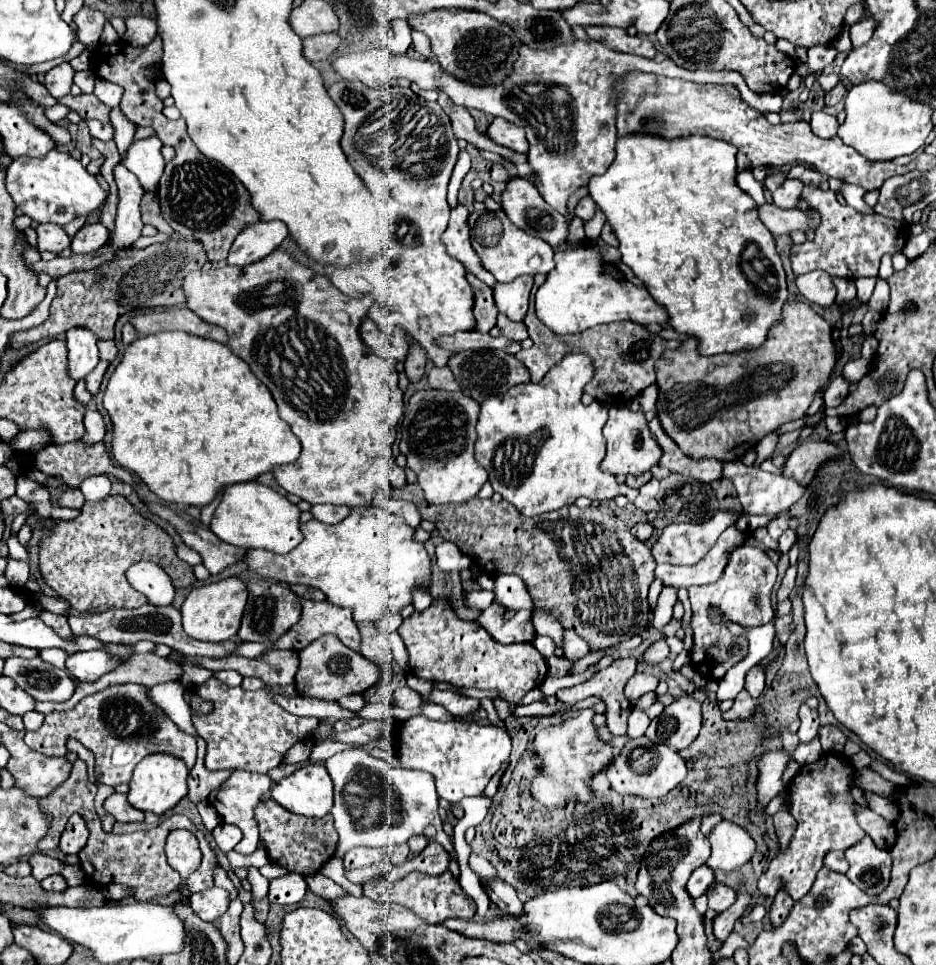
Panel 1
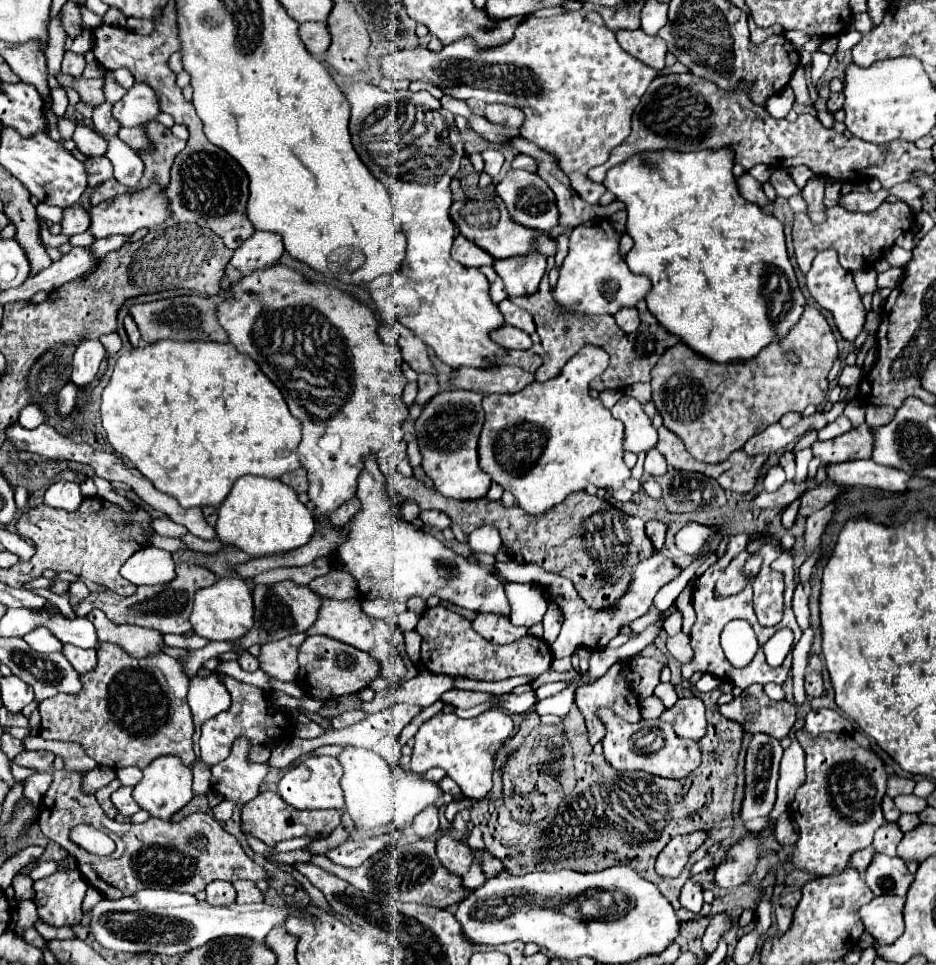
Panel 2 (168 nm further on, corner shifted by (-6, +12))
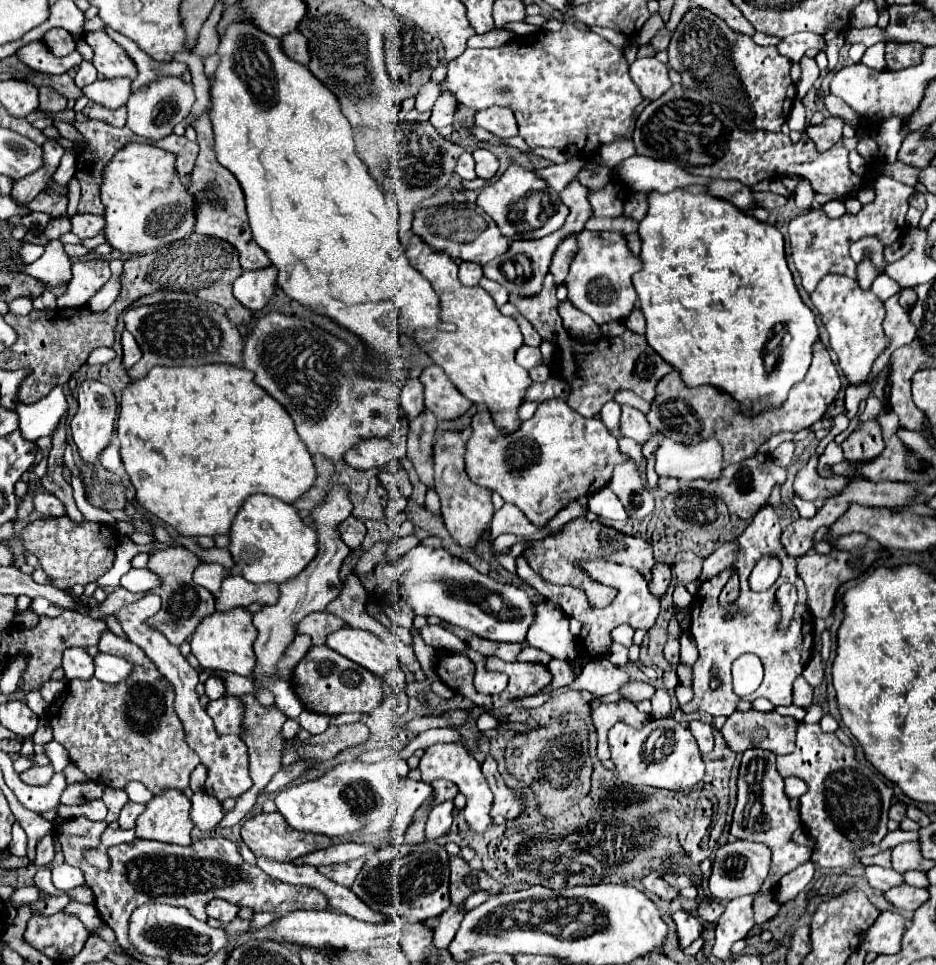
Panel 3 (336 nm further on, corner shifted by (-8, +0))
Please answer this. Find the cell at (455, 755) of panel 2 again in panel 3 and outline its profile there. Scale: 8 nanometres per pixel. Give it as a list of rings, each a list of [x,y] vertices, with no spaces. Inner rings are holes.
[[[439,742],[439,744],[425,748],[421,762],[419,762],[419,770],[421,770],[421,780],[427,784],[431,784],[435,780],[451,780],[459,786],[459,792],[467,798],[465,812],[463,812],[465,820],[475,832],[483,832],[491,824],[489,812],[493,806],[493,794],[487,786],[485,776],[481,774],[481,764],[471,756],[471,752],[467,750],[467,746],[463,742],[451,742],[451,744]]]

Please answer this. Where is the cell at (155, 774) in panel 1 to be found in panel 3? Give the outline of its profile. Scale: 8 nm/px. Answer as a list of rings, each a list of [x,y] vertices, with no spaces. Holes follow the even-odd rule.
[[[167,788],[145,804],[145,812],[137,818],[137,836],[187,846],[191,844],[189,832],[195,826],[189,810],[189,798],[177,788]]]

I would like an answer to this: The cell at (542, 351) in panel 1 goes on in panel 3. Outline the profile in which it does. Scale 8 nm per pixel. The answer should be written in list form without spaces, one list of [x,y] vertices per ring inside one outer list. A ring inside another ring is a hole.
[[[547,274],[543,290],[539,292],[539,298],[515,298],[509,296],[509,302],[533,324],[533,328],[539,332],[541,340],[547,340],[555,348],[557,366],[551,372],[553,378],[561,378],[569,384],[569,396],[567,404],[577,410],[583,416],[595,416],[599,414],[601,406],[607,400],[613,400],[619,390],[631,390],[637,396],[645,400],[655,398],[655,386],[657,382],[673,370],[671,364],[667,364],[645,340],[645,336],[637,336],[627,332],[623,338],[611,342],[609,346],[601,342],[581,342],[573,338],[569,332],[565,332],[561,316],[557,314],[557,298],[555,298],[555,282],[553,274]]]

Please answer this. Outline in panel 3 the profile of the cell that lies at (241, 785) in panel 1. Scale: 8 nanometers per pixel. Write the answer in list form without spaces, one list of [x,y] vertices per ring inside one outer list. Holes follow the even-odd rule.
[[[145,594],[139,602],[123,608],[117,614],[117,620],[121,622],[123,632],[127,634],[127,638],[131,642],[135,642],[159,668],[159,672],[173,684],[175,688],[175,710],[177,716],[181,718],[183,726],[185,726],[185,738],[187,744],[197,752],[197,756],[201,758],[201,762],[207,766],[209,774],[207,774],[207,782],[205,782],[205,792],[215,796],[217,800],[227,800],[227,798],[239,798],[243,792],[247,792],[251,788],[251,776],[249,776],[249,748],[241,738],[223,738],[219,734],[215,734],[213,728],[213,720],[209,718],[209,714],[205,712],[205,708],[199,704],[199,694],[195,690],[197,682],[199,682],[199,674],[197,670],[181,656],[179,648],[171,646],[163,634],[159,634],[157,630],[151,630],[145,624],[145,618],[153,616],[161,606],[161,598],[157,594]]]

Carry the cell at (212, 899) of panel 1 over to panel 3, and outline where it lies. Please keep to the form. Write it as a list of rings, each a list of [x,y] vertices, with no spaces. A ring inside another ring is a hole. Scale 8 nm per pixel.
[[[211,900],[211,902],[207,904],[207,916],[217,918],[217,920],[223,922],[223,924],[231,922],[231,920],[237,916],[237,912],[239,912],[239,906],[231,904],[231,902],[227,902],[227,900]]]

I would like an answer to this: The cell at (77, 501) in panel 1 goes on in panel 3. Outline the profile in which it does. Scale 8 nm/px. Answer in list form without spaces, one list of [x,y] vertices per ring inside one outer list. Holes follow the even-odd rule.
[[[37,494],[35,496],[35,510],[43,516],[65,516],[65,504],[53,494]]]

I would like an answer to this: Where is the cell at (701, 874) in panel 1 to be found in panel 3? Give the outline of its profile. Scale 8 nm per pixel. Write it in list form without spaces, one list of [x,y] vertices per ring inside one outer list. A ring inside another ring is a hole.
[[[679,908],[679,910],[673,914],[673,920],[675,920],[675,924],[677,924],[677,936],[679,936],[681,948],[687,948],[687,946],[689,946],[693,940],[697,940],[697,938],[701,936],[701,932],[703,932],[701,920],[699,920],[693,912],[689,912],[689,910],[685,910],[685,908]]]

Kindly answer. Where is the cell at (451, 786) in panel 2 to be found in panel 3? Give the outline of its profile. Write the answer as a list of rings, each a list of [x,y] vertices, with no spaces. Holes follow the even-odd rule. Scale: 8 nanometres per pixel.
[[[439,780],[439,782],[433,782],[431,784],[433,790],[435,790],[435,800],[431,802],[431,808],[441,804],[441,802],[447,802],[447,800],[453,800],[457,796],[457,786],[453,782],[447,782],[447,780]]]

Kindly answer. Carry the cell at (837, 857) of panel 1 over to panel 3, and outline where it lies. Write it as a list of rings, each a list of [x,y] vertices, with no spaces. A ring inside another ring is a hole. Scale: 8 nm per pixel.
[[[865,866],[865,880],[875,890],[889,890],[891,886],[903,884],[903,876],[895,872],[893,868],[881,868],[881,866]]]

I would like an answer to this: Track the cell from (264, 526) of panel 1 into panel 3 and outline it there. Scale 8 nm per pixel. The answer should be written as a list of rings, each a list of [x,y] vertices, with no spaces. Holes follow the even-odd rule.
[[[253,494],[243,502],[231,524],[229,552],[235,562],[235,572],[245,576],[249,582],[283,584],[299,574],[311,562],[311,556],[317,554],[317,534],[299,518],[291,504],[275,496]]]

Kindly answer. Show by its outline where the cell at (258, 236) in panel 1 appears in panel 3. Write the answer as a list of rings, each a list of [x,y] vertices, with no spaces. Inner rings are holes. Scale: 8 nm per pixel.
[[[267,266],[259,270],[245,270],[233,282],[233,296],[249,310],[261,310],[273,296],[277,282],[277,268]]]

